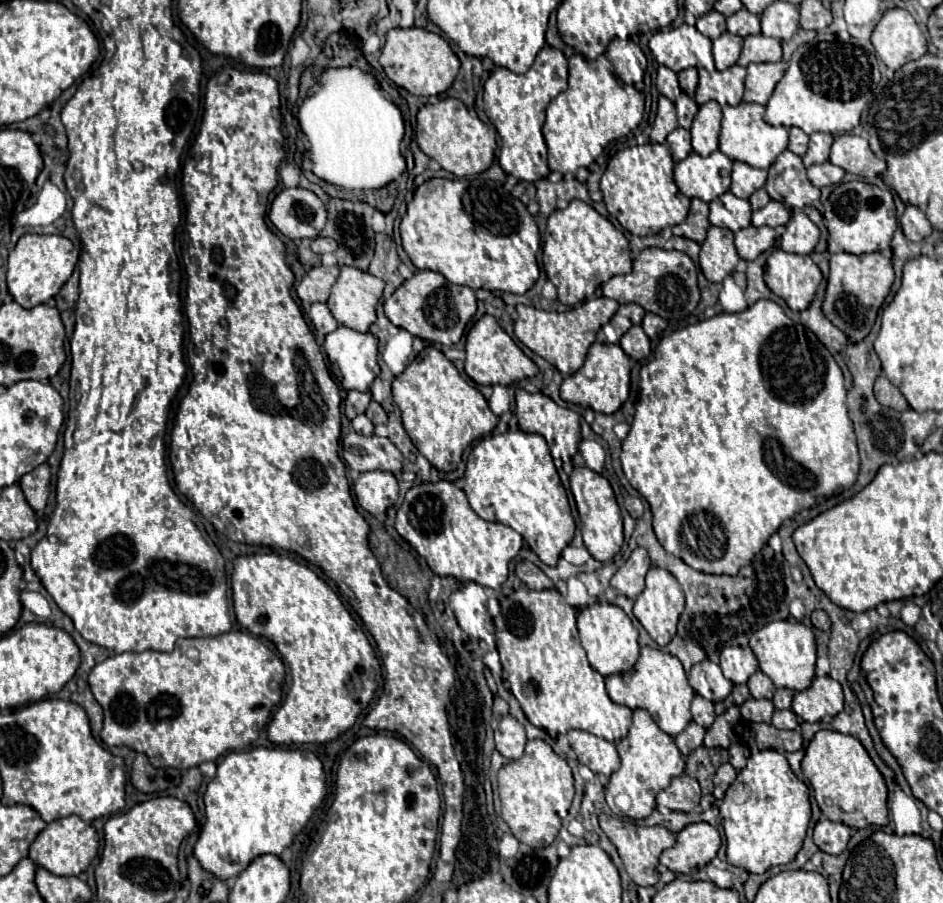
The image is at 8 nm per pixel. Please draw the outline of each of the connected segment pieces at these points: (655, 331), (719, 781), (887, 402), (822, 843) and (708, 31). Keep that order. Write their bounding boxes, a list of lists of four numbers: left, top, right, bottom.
[[641,314,667,338],[713,764,737,800],[875,376,909,410],[813,818,851,856],[697,10,727,40]]

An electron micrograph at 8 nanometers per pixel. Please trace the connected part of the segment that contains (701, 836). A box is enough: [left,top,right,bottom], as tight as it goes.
[661,822,721,874]

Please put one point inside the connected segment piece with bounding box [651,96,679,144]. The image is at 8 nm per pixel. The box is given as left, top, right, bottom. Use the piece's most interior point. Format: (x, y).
(666, 121)

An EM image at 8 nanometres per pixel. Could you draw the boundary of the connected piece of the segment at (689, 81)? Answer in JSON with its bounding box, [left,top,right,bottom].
[679,68,699,98]

